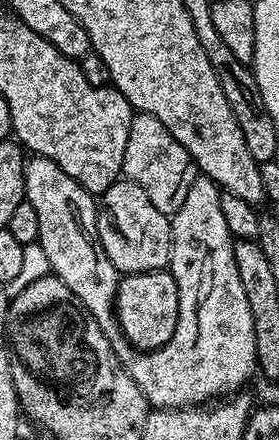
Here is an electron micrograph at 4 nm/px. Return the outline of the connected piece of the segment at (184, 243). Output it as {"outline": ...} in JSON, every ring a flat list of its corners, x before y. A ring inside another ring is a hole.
{"outline":[[32,155,23,166,23,194,25,200,32,204,37,212,38,243,48,259,50,271,79,299,87,315,93,317,97,326,105,334,111,348,117,354,127,373,137,382,141,394,147,399,152,409,157,408,194,408,230,397,238,393,239,388,251,375,256,375,255,343,253,342,253,314,249,314,249,301,245,299,245,286,241,286,241,274,237,274,235,261,235,240,229,226,225,226,225,217,221,214,219,201,220,187,208,180,206,176,196,175,189,194,181,210,170,217,171,222,171,263,169,271,179,281,179,313,177,330,165,346,151,352,136,351,131,343,123,337,119,328,119,319,115,316,115,295,119,289,121,273,115,269,113,262,99,245,97,234,97,200,65,170,44,156]]}

